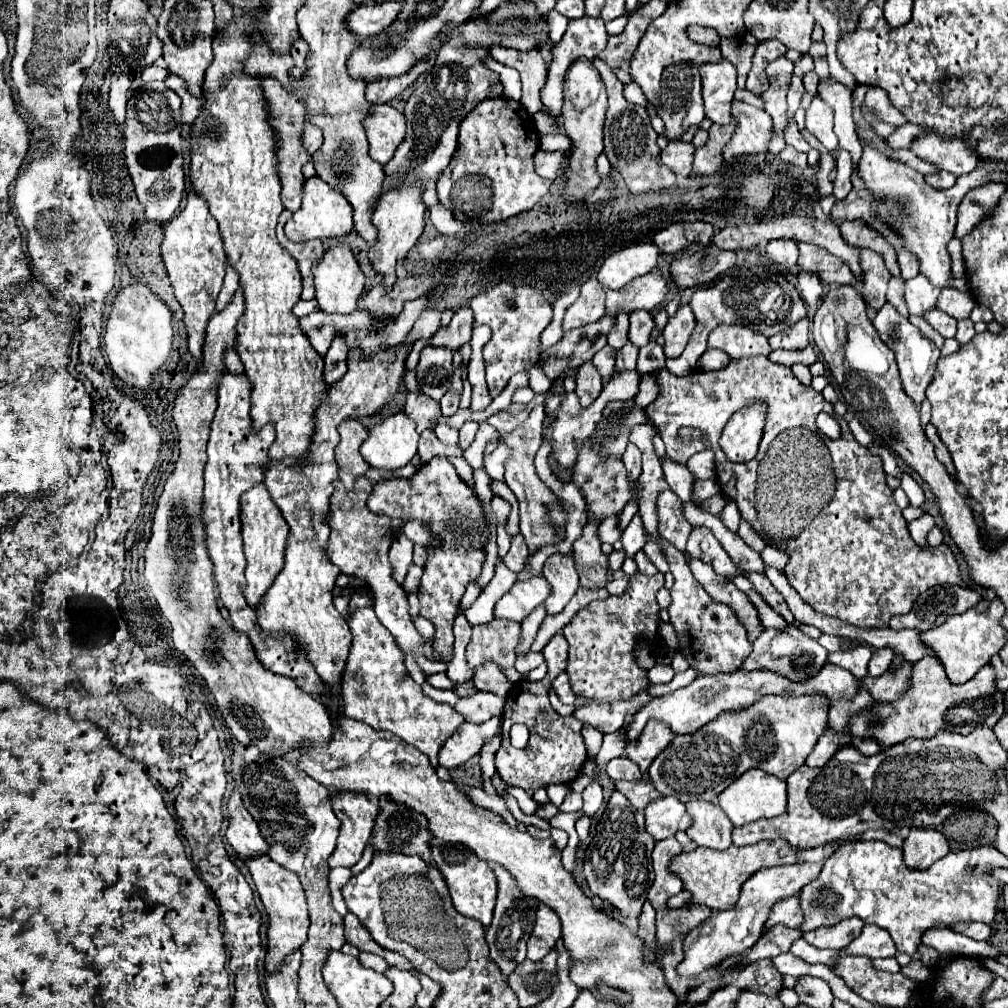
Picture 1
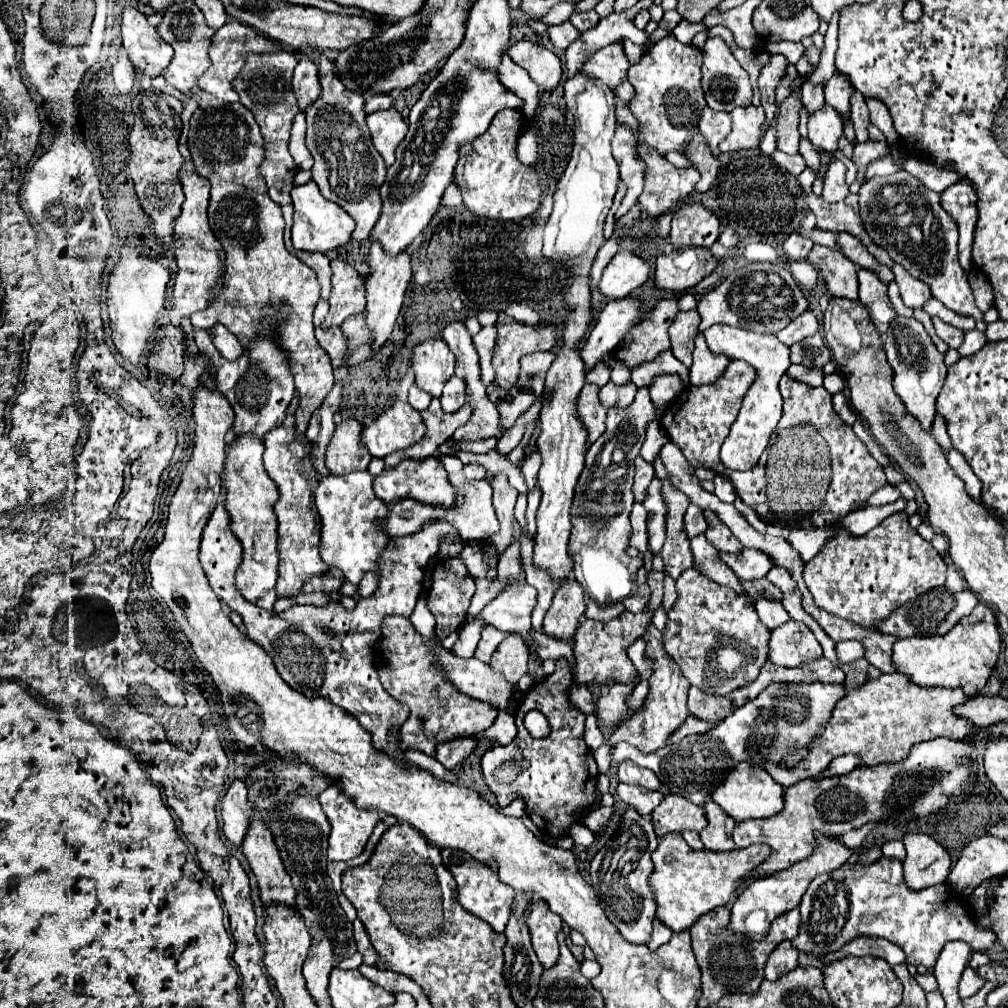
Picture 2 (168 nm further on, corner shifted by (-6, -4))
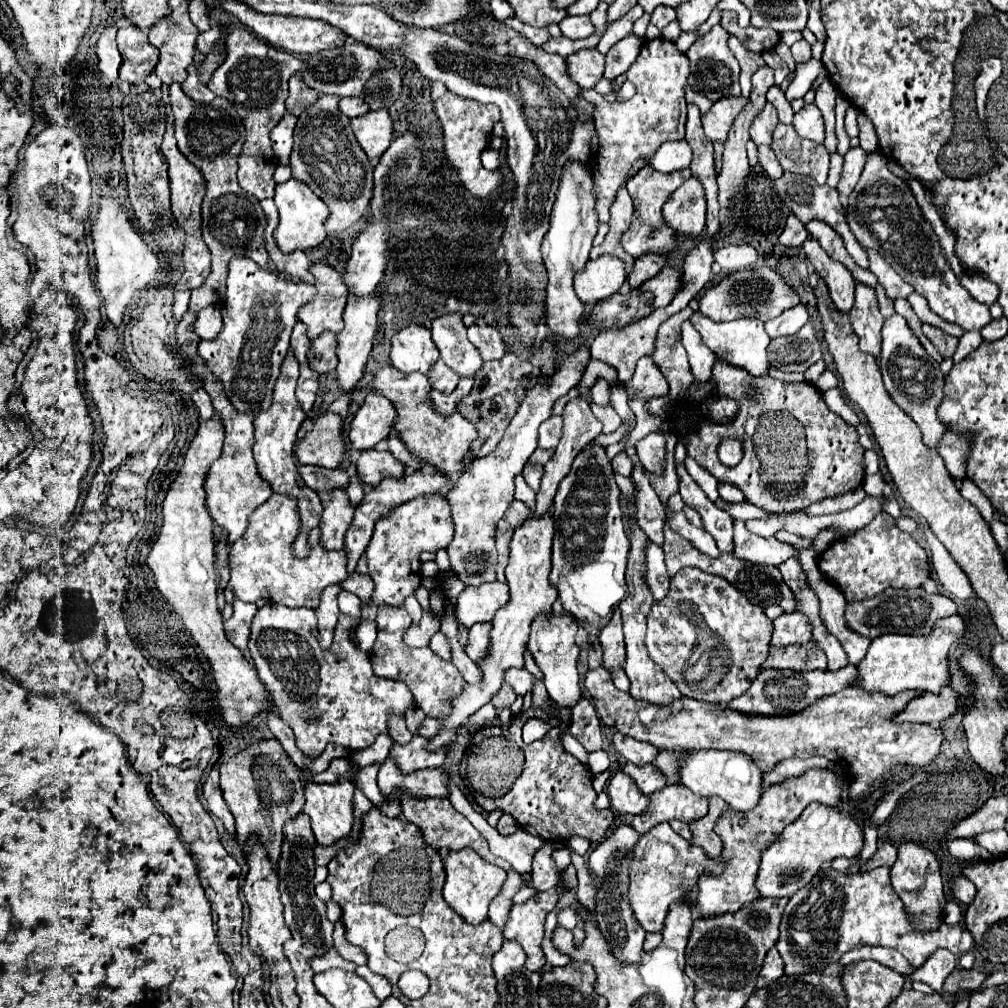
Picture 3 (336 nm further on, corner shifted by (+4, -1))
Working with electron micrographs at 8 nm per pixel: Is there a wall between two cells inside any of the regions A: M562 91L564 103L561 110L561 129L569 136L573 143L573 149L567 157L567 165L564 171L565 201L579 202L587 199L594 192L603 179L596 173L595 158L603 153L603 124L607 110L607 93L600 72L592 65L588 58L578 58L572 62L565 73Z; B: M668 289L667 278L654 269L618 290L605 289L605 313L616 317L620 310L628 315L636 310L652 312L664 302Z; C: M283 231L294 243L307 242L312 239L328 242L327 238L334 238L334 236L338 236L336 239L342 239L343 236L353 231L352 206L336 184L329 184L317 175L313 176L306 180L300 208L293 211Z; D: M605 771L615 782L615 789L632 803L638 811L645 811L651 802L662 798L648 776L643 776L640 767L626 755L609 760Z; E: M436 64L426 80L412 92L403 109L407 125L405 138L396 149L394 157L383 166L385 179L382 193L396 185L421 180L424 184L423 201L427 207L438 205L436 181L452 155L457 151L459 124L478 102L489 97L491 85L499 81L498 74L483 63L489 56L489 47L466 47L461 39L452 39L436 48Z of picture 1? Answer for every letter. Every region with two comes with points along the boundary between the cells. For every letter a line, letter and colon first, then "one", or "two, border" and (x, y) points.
A: one
B: one
C: one
D: two, border (644, 776), (637, 780), (620, 779), (614, 781)
E: one

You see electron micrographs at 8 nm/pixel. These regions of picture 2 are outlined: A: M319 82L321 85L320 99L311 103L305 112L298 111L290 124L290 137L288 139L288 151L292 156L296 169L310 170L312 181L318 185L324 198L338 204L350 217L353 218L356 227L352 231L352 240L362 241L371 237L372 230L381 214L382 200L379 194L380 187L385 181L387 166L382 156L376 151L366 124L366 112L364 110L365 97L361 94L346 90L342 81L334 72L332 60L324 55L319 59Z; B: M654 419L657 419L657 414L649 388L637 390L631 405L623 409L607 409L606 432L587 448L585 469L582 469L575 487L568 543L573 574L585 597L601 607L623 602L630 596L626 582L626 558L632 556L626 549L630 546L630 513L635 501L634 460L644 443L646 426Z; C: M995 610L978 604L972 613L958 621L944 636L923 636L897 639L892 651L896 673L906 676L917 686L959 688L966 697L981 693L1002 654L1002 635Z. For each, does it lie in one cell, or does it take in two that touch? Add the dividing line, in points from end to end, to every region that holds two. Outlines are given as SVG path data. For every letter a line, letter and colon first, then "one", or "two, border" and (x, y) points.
A: two, border (305, 112), (306, 130), (304, 142), (312, 159), (310, 170)
B: one
C: one

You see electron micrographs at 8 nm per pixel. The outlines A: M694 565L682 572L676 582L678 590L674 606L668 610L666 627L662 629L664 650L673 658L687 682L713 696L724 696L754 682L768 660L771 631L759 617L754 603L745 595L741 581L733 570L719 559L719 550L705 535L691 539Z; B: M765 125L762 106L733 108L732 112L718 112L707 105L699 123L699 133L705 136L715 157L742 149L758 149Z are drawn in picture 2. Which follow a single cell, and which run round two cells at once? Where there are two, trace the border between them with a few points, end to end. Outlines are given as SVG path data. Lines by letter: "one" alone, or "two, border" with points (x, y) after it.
A: two, border (693, 566), (699, 573), (706, 575), (711, 580), (719, 584), (728, 585), (744, 594)
B: two, border (729, 113), (730, 129), (718, 145), (718, 149), (721, 152)

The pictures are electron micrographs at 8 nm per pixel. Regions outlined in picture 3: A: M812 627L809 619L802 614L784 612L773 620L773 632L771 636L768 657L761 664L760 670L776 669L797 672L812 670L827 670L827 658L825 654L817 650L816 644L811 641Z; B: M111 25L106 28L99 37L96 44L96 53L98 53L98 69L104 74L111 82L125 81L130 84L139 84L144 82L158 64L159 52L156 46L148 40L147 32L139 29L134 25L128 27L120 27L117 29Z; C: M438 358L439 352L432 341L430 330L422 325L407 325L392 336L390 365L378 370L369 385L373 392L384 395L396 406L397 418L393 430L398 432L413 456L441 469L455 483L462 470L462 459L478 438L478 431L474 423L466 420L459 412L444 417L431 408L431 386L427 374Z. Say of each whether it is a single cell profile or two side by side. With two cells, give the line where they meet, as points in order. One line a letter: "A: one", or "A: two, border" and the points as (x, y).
A: two, border (810, 641), (786, 646), (770, 646)
B: two, border (117, 35), (116, 45), (122, 59), (118, 70), (119, 80)
C: two, border (390, 365), (405, 373), (418, 371), (426, 374)

